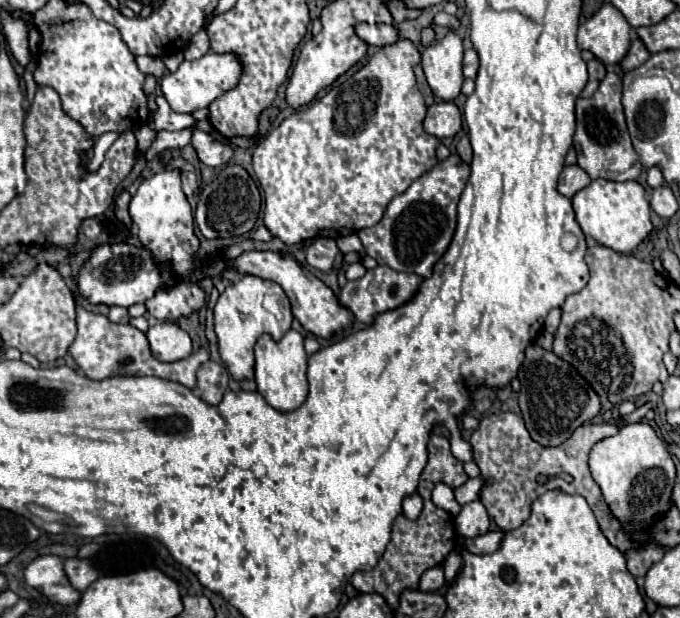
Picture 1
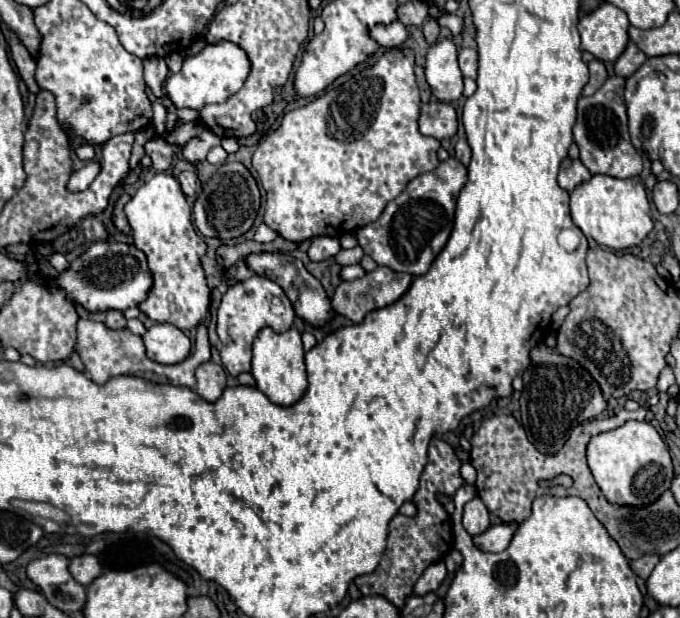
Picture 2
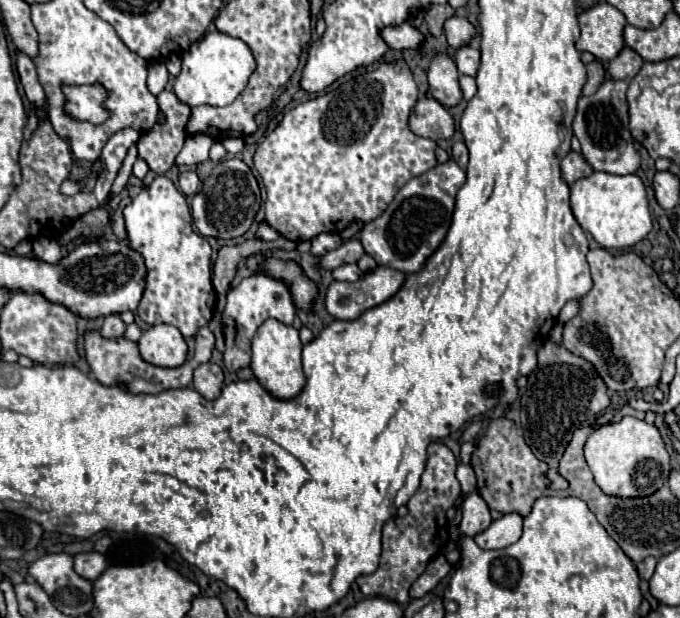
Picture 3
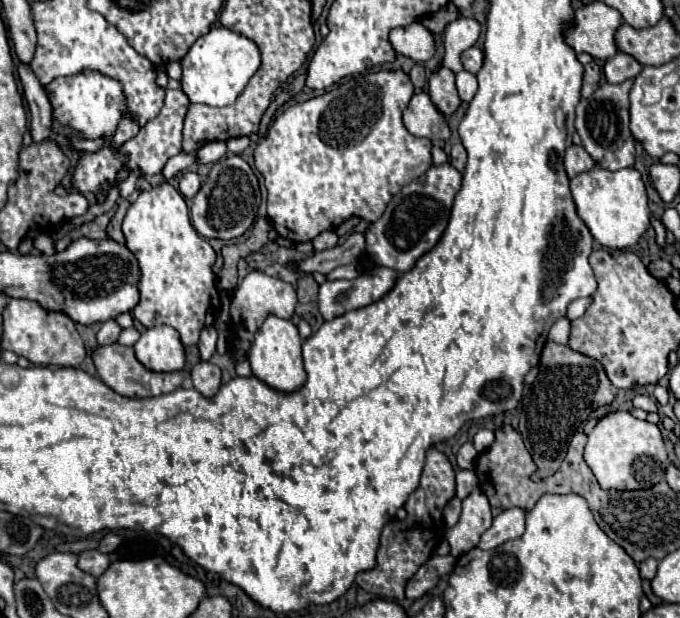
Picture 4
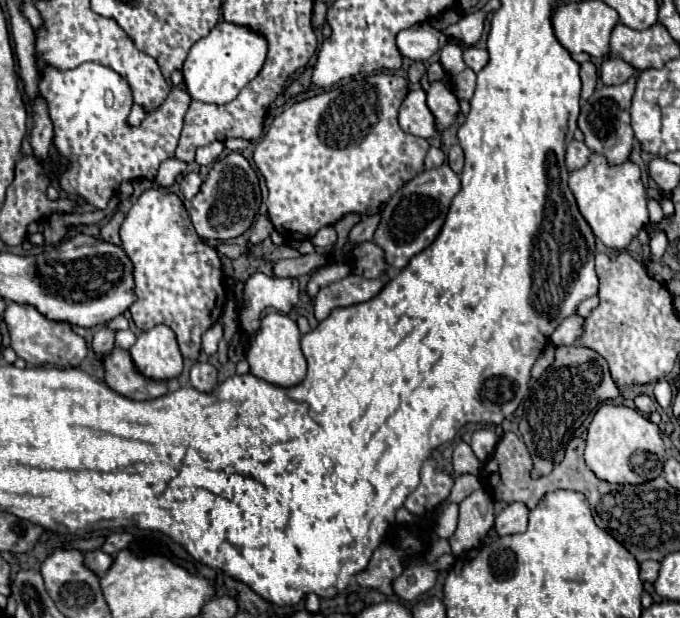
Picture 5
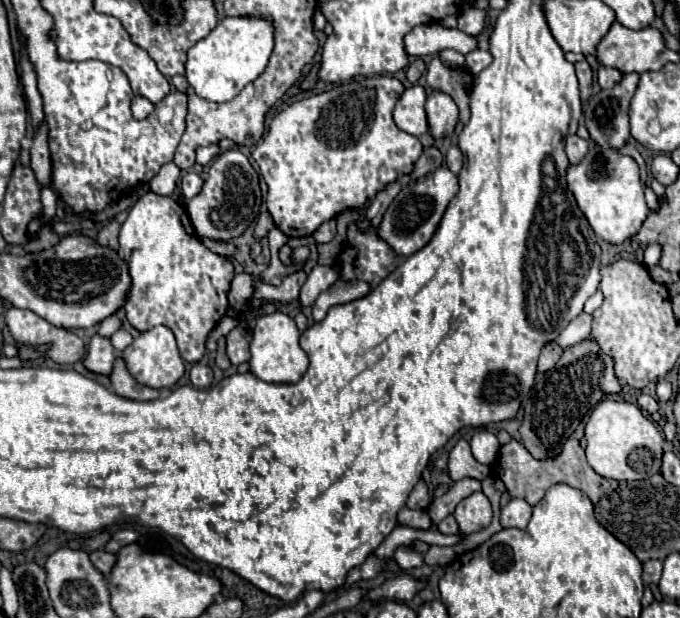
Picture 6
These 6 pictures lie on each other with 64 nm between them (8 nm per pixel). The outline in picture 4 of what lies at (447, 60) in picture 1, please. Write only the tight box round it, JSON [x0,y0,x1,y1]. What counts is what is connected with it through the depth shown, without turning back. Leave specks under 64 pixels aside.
[428,66,462,116]

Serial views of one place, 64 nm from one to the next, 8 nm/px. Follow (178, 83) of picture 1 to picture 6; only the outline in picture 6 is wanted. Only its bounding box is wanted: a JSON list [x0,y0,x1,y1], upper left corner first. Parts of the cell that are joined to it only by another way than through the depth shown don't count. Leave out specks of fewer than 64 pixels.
[186,18,274,102]

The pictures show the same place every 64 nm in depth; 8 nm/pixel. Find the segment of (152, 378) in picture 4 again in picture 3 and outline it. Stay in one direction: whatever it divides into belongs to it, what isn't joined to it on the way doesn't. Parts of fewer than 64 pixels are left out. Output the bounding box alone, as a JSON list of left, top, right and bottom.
[84,330,210,394]

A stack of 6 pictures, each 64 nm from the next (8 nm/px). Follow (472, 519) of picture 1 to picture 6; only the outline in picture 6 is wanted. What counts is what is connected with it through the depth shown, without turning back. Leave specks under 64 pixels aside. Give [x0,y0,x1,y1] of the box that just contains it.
[454,492,492,536]

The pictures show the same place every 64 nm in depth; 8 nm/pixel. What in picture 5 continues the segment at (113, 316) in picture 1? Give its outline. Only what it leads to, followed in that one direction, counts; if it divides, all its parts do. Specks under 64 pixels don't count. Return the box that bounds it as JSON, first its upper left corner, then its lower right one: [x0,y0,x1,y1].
[92,326,116,356]

